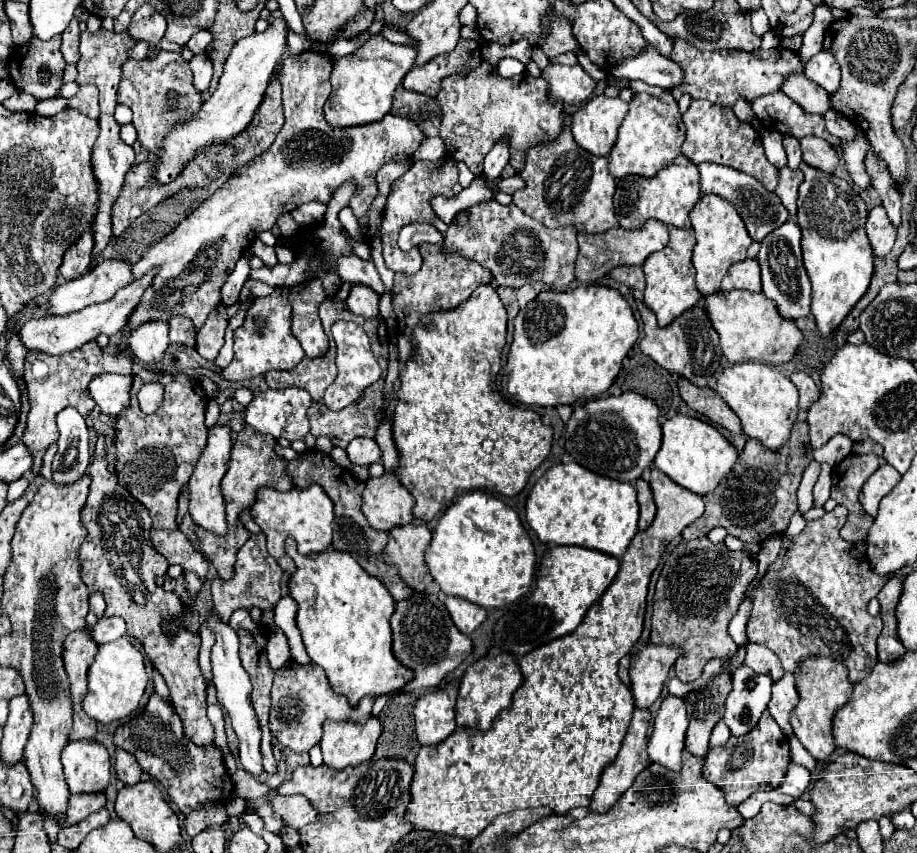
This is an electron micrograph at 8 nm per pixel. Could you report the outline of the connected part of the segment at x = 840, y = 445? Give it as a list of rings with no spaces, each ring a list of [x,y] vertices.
[[[837,434],[833,436],[823,448],[815,450],[813,452],[813,458],[817,462],[825,462],[825,464],[831,464],[831,466],[837,466],[843,458],[847,458],[851,454],[851,448],[853,448],[853,442],[843,436],[843,434]]]

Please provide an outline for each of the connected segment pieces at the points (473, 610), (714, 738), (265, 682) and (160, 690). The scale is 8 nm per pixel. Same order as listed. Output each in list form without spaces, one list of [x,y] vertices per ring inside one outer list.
[[[449,598],[445,600],[445,606],[455,622],[455,626],[463,632],[463,634],[471,634],[475,628],[479,628],[483,624],[483,620],[487,618],[487,610],[473,604],[473,602],[467,602],[463,598]]]
[[[719,720],[711,732],[711,740],[709,740],[709,748],[717,748],[717,746],[725,746],[729,740],[731,732],[727,728],[727,724],[723,720]]]
[[[245,608],[241,610],[235,610],[229,624],[233,628],[237,628],[237,634],[239,634],[239,640],[241,640],[241,646],[239,646],[239,656],[241,656],[241,664],[243,668],[247,670],[249,678],[251,678],[251,684],[253,684],[253,706],[255,706],[255,712],[257,712],[257,718],[259,718],[259,728],[263,732],[263,738],[261,738],[261,754],[263,754],[263,768],[265,772],[273,774],[277,772],[277,762],[275,762],[275,756],[273,756],[273,744],[271,744],[271,730],[269,730],[269,712],[271,712],[271,686],[273,686],[273,676],[275,676],[275,670],[269,666],[269,660],[267,660],[267,628],[263,628],[261,624],[257,624],[249,612]]]
[[[157,672],[153,674],[153,680],[155,680],[155,692],[157,692],[157,694],[161,694],[161,696],[163,696],[163,700],[165,700],[169,706],[173,706],[173,702],[171,702],[171,694],[169,694],[169,688],[167,688],[165,680],[163,680]]]

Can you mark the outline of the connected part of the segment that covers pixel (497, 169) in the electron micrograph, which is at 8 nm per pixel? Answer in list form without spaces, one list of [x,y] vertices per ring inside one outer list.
[[[499,142],[495,144],[495,148],[487,154],[485,162],[483,162],[483,176],[487,180],[495,180],[501,176],[501,170],[505,168],[505,164],[509,162],[509,152],[507,152],[507,142]]]

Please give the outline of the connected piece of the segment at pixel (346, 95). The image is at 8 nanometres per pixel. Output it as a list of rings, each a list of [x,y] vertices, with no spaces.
[[[383,36],[369,38],[359,50],[333,62],[331,96],[325,102],[325,118],[331,126],[345,128],[381,120],[393,102],[393,92],[401,86],[405,74],[415,66],[417,50],[405,44],[393,44]]]

